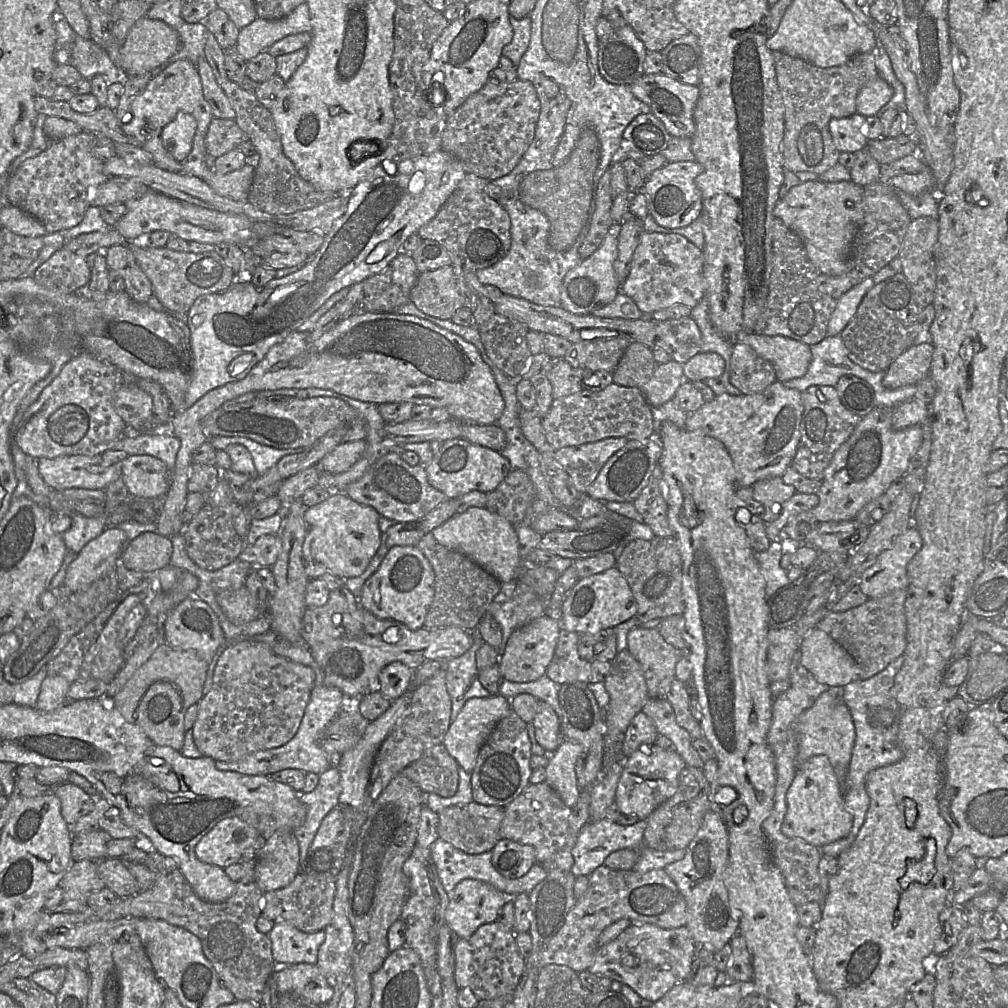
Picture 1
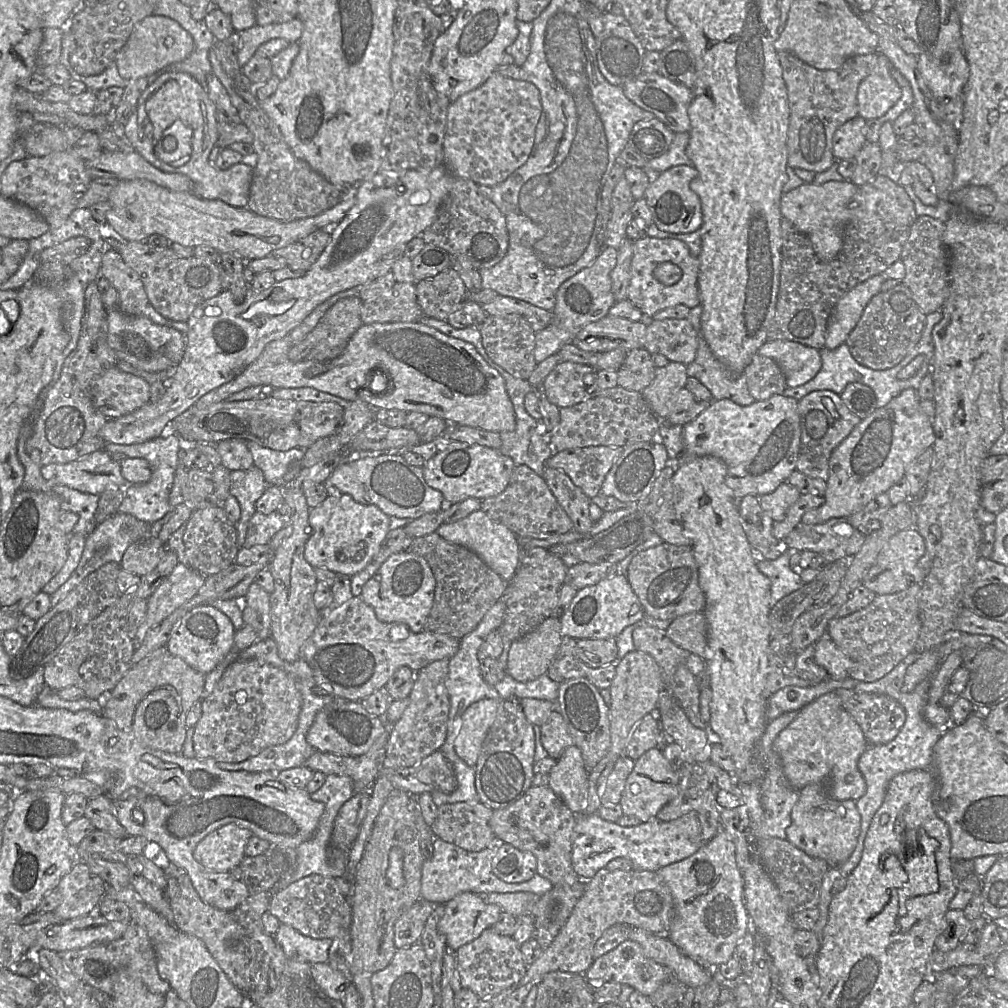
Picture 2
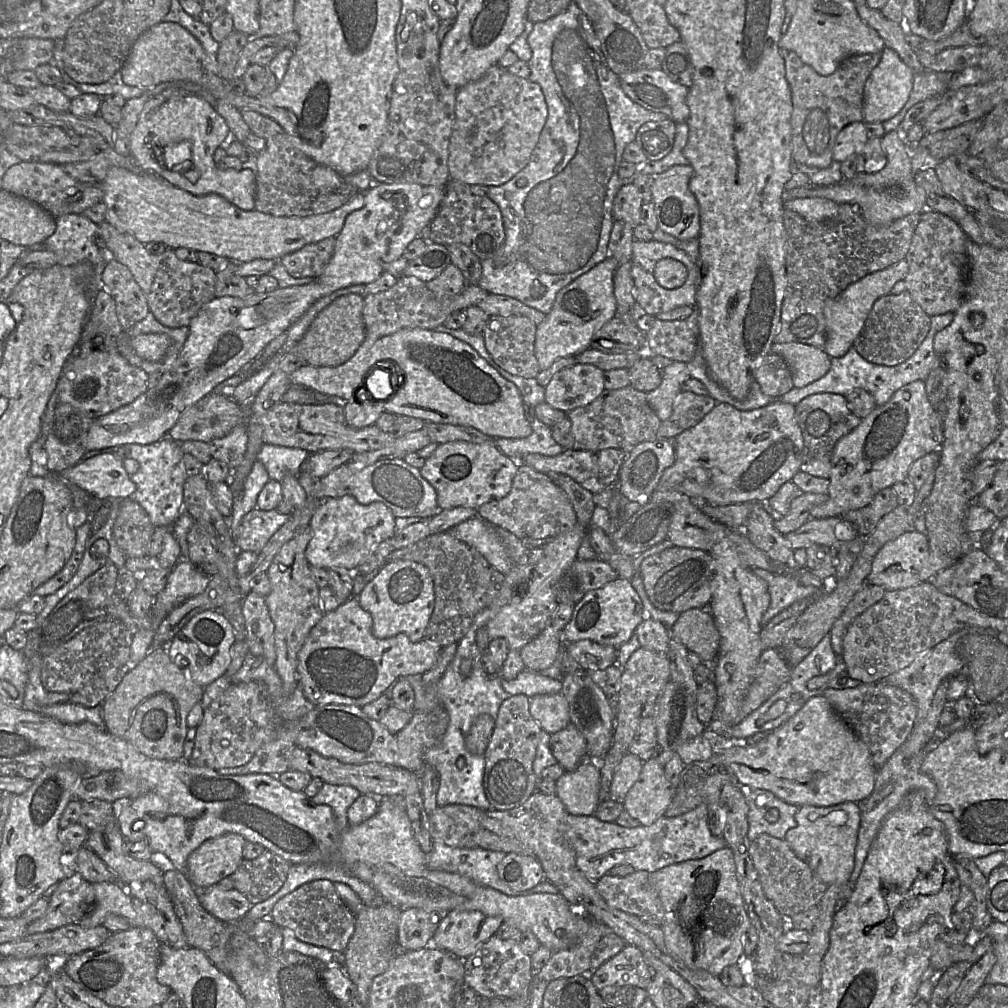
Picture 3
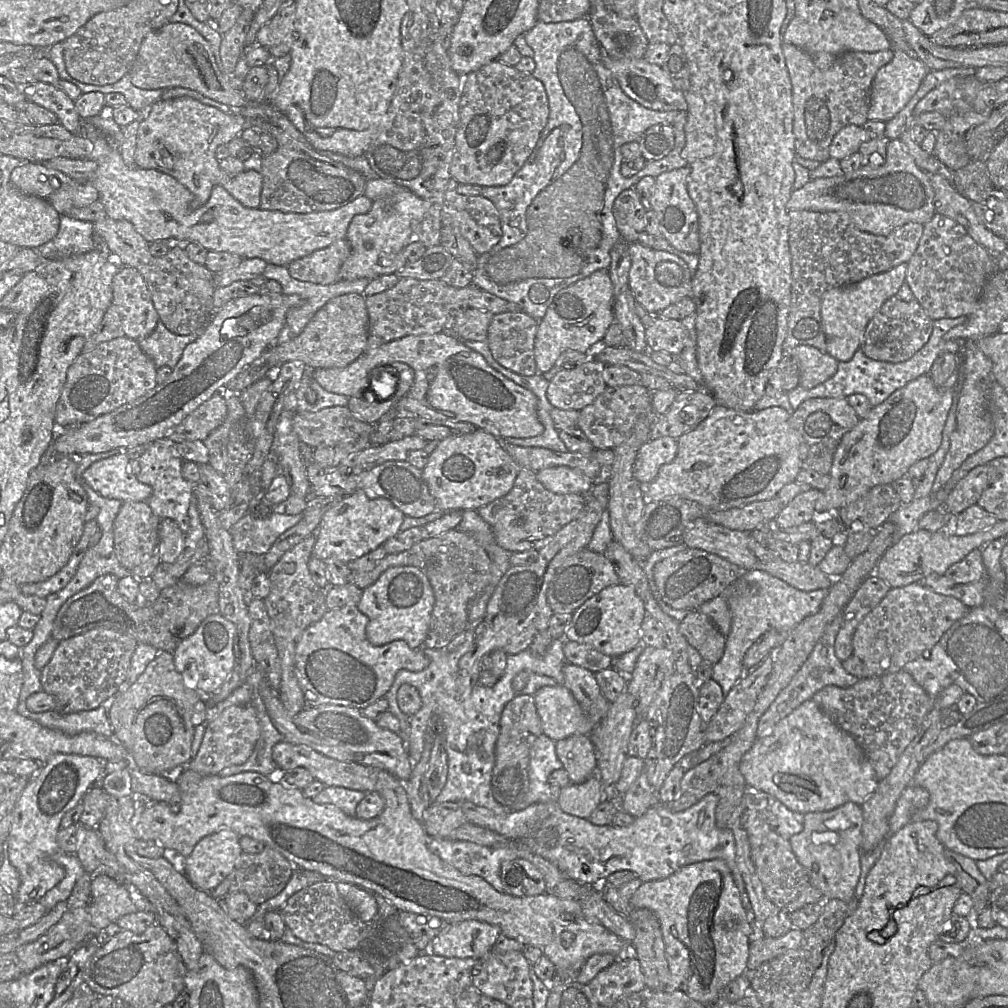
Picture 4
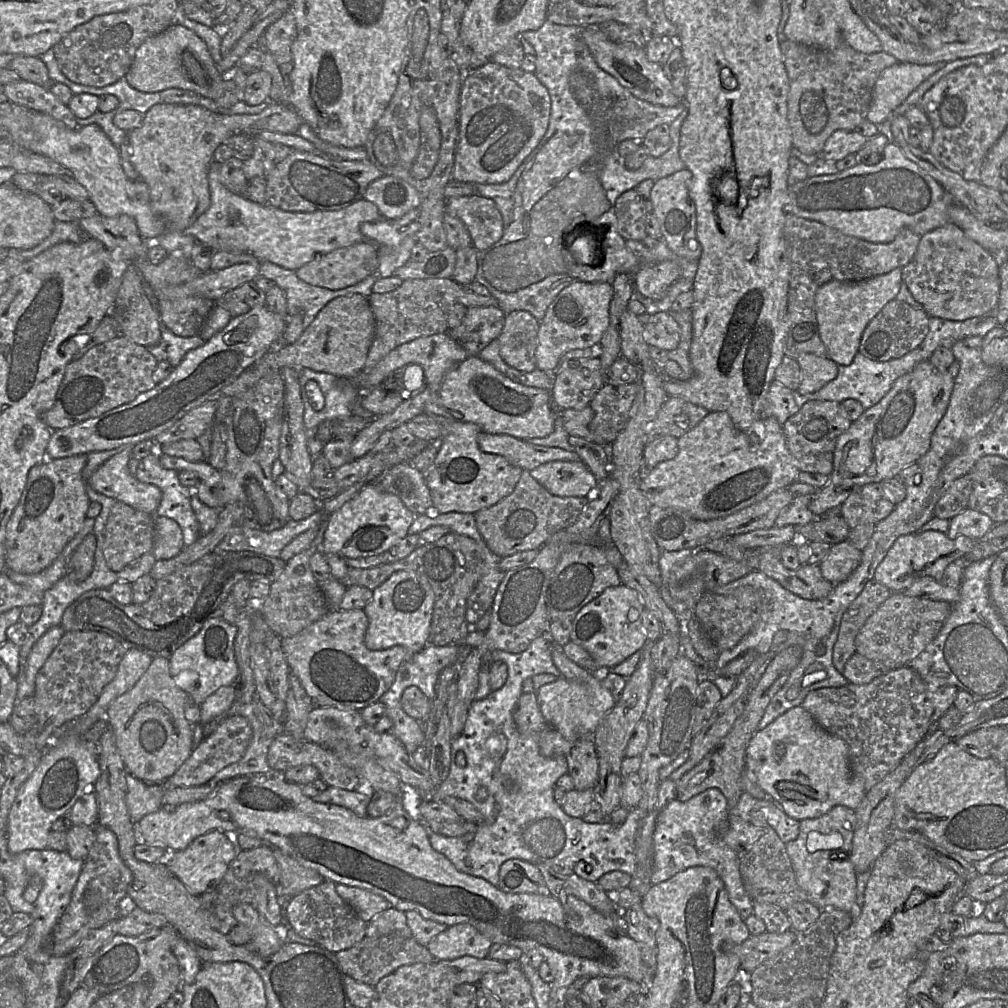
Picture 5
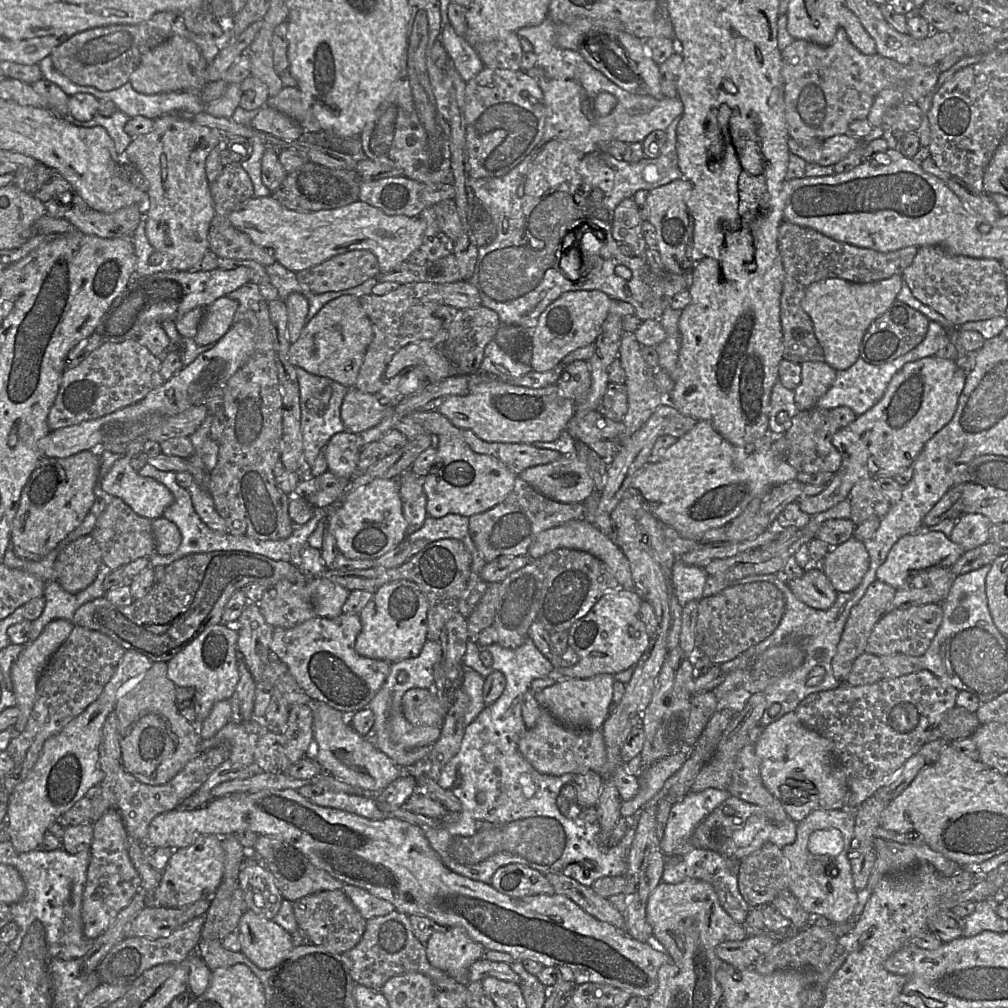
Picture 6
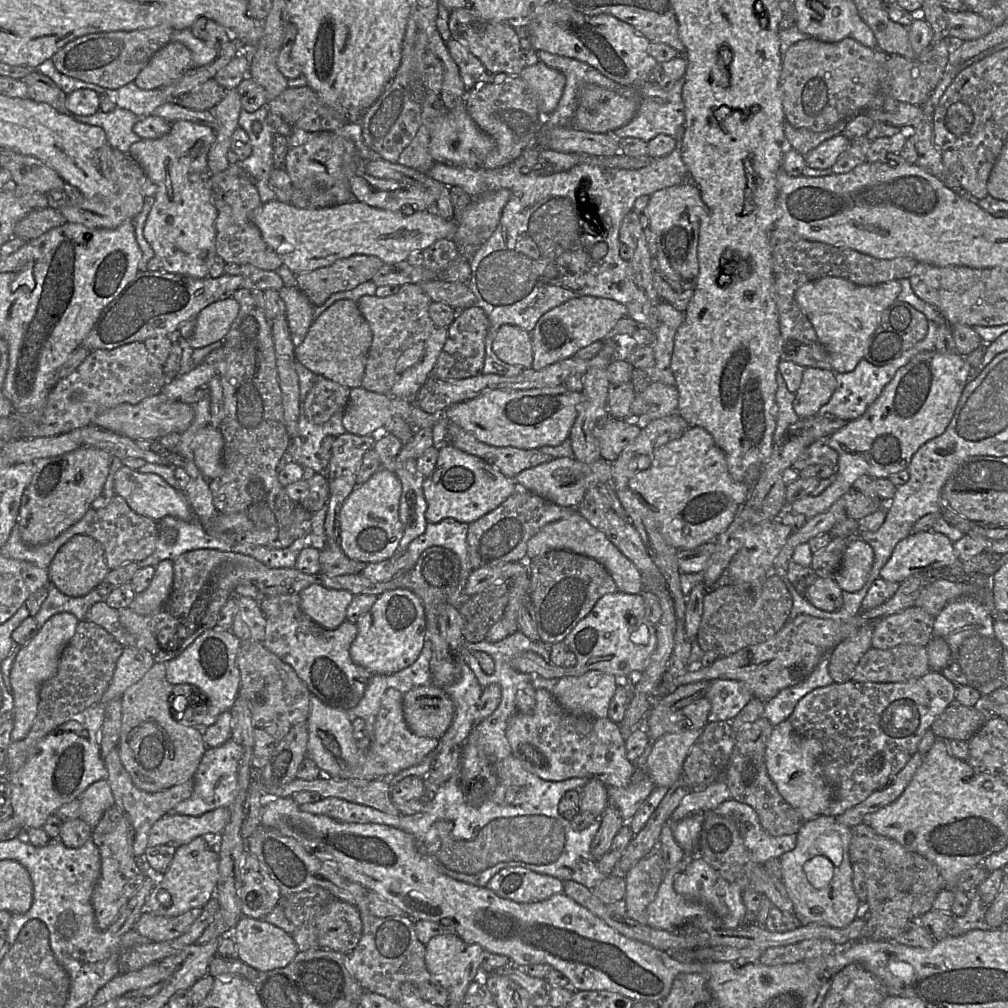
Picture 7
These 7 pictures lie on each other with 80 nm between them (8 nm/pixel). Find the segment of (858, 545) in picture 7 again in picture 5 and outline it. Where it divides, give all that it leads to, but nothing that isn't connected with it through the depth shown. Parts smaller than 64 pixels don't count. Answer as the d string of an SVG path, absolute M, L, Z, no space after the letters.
M846 539L831 545L819 567L824 578L836 585L847 580L858 568L861 560L862 551Z

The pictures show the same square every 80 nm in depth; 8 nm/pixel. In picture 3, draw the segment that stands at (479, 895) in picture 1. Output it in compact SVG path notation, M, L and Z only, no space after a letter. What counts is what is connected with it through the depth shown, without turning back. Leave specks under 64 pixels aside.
M452 910L445 913L432 938L434 947L465 959L494 936L503 920L480 911Z

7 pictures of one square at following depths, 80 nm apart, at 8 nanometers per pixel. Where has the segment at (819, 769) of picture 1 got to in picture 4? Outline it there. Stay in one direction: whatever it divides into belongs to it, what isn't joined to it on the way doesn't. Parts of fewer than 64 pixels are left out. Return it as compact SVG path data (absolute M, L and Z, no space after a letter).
M847 802L826 812L804 814L803 829L788 839L797 861L825 900L839 899L849 902L855 897L859 879L862 821L860 805Z

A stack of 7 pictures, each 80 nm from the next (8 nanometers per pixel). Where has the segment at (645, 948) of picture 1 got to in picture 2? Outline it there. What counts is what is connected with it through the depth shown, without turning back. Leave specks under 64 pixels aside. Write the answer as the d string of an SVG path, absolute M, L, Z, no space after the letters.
M629 939L595 959L584 975L586 980L615 981L621 985L629 985L647 997L651 996L665 980L673 976L669 968L646 957L642 947Z

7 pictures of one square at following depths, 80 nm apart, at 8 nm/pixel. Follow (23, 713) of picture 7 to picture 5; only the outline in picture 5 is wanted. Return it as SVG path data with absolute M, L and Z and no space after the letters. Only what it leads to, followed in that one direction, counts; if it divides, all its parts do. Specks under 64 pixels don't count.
M60 625L53 626L33 645L27 659L25 670L26 681L33 688L35 688L36 676L39 670L45 664L64 634L65 631Z

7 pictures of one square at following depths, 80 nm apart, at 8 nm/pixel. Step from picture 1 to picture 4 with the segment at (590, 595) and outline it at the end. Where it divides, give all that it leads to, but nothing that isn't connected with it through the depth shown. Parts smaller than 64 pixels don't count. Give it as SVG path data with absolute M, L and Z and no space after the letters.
M618 583L593 595L573 613L565 638L591 645L599 652L616 658L633 650L641 642L641 626L646 614L644 603L634 587Z

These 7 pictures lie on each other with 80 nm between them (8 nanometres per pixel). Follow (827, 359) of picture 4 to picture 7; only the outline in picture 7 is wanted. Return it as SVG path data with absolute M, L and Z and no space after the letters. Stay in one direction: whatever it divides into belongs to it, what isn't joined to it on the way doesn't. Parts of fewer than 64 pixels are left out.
M806 367L793 401L793 409L800 419L815 416L836 389L835 371Z

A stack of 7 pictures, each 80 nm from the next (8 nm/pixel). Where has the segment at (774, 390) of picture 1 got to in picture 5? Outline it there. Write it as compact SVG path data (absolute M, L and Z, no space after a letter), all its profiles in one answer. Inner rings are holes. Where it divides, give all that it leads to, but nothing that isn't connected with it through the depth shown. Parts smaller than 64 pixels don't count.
M709 412L694 428L692 428L687 433L683 434L681 437L678 438L677 446L678 453L673 459L659 463L651 471L643 475L640 481L640 489L651 506L655 505L660 507L678 508L688 513L693 518L700 520L710 520L730 515L755 502L766 498L775 490L787 488L790 484L796 481L798 472L800 471L798 468L798 460L795 459L789 452L786 445L786 439L783 433L783 428L775 417L768 417L756 420L747 430L739 430L734 426L727 412ZM749 435L756 435L758 437L758 442L752 442Z

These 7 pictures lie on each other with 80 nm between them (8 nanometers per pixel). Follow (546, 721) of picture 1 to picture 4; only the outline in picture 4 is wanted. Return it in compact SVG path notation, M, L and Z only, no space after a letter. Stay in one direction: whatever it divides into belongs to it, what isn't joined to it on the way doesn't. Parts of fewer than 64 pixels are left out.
M573 735L556 741L556 755L571 783L584 783L597 774L597 753L590 735Z

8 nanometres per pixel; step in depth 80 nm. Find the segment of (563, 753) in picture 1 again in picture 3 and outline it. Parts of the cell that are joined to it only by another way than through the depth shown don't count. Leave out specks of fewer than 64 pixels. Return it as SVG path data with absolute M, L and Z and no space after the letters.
M584 759L574 771L566 771L556 781L556 796L570 815L594 815L601 801L599 763Z

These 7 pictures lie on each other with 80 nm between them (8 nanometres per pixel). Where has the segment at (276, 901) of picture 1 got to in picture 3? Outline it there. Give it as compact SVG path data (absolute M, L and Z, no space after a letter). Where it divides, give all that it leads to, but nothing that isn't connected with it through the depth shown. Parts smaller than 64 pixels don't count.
M316 880L301 885L281 898L273 907L270 919L280 928L293 931L297 939L315 946L326 947L333 952L343 953L355 930L355 913L340 899L334 883L329 880Z

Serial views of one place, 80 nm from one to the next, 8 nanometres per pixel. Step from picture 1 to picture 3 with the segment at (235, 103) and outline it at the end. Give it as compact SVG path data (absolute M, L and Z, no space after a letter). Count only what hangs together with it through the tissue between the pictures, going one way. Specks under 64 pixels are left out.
M241 110L244 121L250 131L266 140L265 148L257 153L258 170L256 172L255 210L273 216L306 217L331 212L349 202L360 191L345 181L345 177L333 168L314 161L298 149L289 134L271 117L253 110Z

